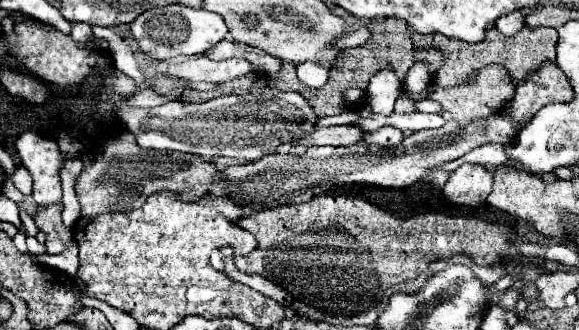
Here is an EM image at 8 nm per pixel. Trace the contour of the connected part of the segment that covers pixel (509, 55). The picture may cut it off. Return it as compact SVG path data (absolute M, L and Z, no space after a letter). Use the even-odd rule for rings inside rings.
M491 27L485 33L485 39L481 43L469 45L469 43L461 43L457 39L447 39L441 33L433 35L433 47L437 47L437 51L441 51L443 55L443 65L437 69L435 75L435 83L441 87L451 87L457 85L461 81L465 81L467 77L471 77L479 67L489 65L489 63L501 63L509 69L515 85L519 81L525 79L527 73L533 71L533 67L537 69L543 61L555 61L555 43L557 43L557 31L555 29L547 29L547 27L539 27L539 29L529 29L523 27L517 35L513 37L505 37L501 35L495 27Z

